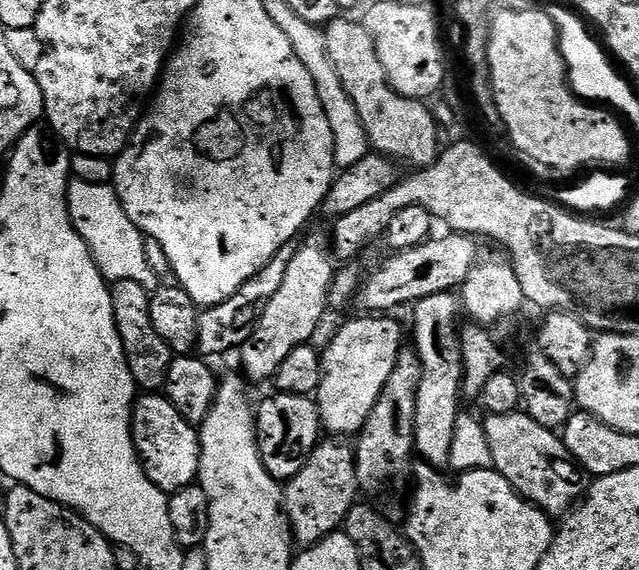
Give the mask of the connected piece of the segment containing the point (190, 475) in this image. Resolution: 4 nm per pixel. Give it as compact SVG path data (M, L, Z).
M152 391L137 400L132 411L132 438L136 444L136 454L144 466L146 475L159 489L171 495L193 484L200 476L200 435L197 426L192 425L168 401L167 396Z

